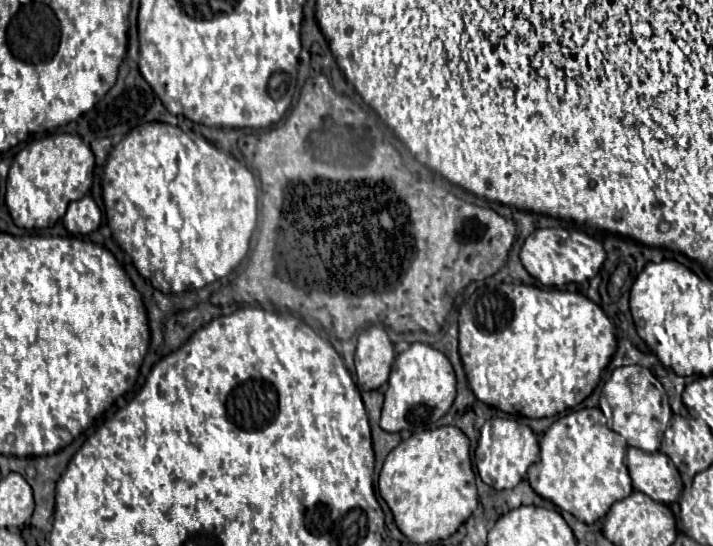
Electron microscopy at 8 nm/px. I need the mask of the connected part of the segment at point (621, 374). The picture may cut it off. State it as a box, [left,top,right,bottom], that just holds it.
[599,366,672,452]

